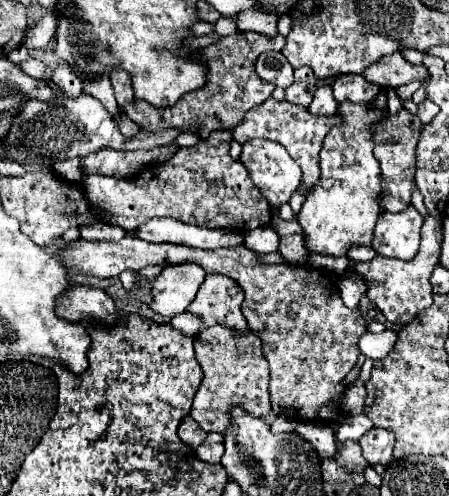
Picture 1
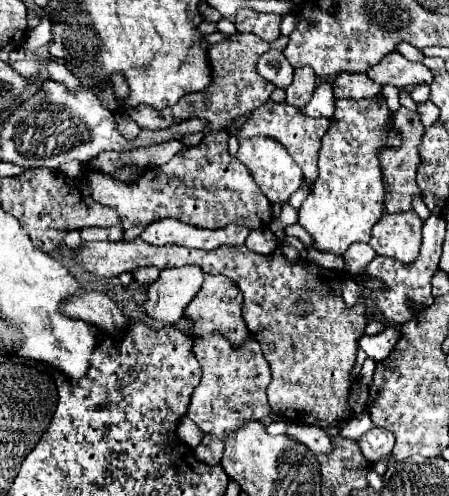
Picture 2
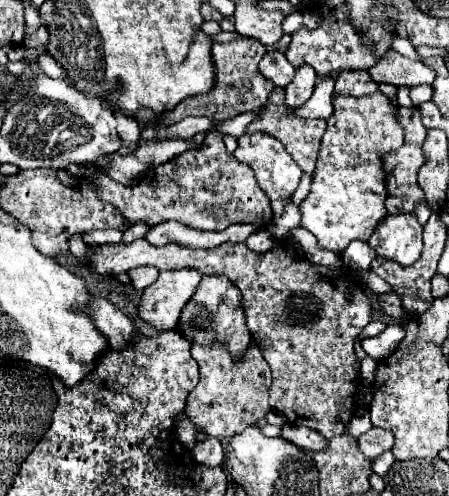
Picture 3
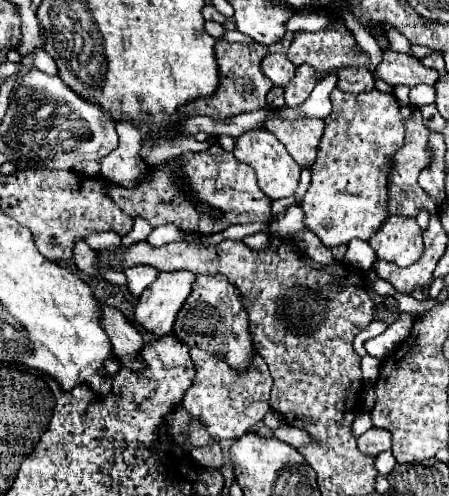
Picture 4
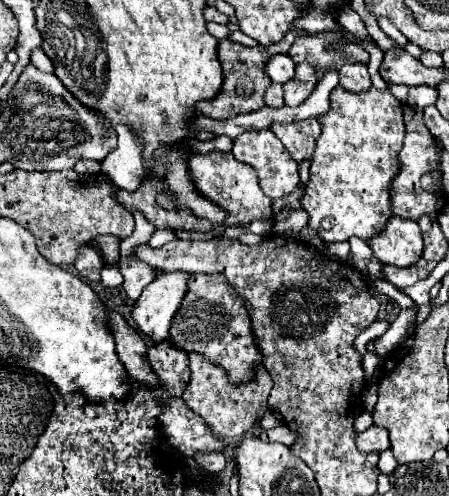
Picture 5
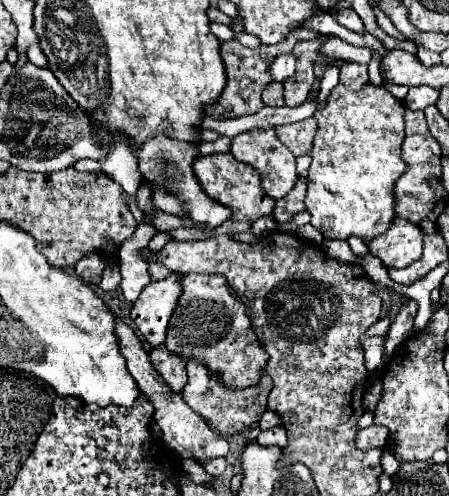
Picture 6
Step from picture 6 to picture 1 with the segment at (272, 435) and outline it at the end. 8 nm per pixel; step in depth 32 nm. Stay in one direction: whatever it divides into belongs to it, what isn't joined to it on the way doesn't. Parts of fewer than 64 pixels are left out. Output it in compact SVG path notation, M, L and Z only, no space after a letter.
M300 424L294 432L298 432L304 440L308 440L320 458L330 458L336 454L336 438L334 430L326 424Z

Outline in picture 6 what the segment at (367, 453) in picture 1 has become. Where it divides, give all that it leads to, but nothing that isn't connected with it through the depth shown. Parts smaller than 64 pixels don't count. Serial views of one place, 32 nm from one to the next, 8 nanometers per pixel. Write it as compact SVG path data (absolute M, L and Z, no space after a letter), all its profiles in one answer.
M372 424L372 426L364 428L364 430L360 430L358 436L356 436L356 446L360 450L364 450L364 452L372 450L372 448L384 450L388 446L388 428Z

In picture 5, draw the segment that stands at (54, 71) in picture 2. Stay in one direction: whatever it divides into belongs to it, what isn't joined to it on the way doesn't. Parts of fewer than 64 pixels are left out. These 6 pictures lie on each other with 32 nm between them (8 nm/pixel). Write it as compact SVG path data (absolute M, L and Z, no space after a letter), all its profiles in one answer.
M40 48L32 50L30 60L32 60L32 64L34 64L38 70L42 70L42 72L54 72L54 68L52 68L52 60L50 60Z

